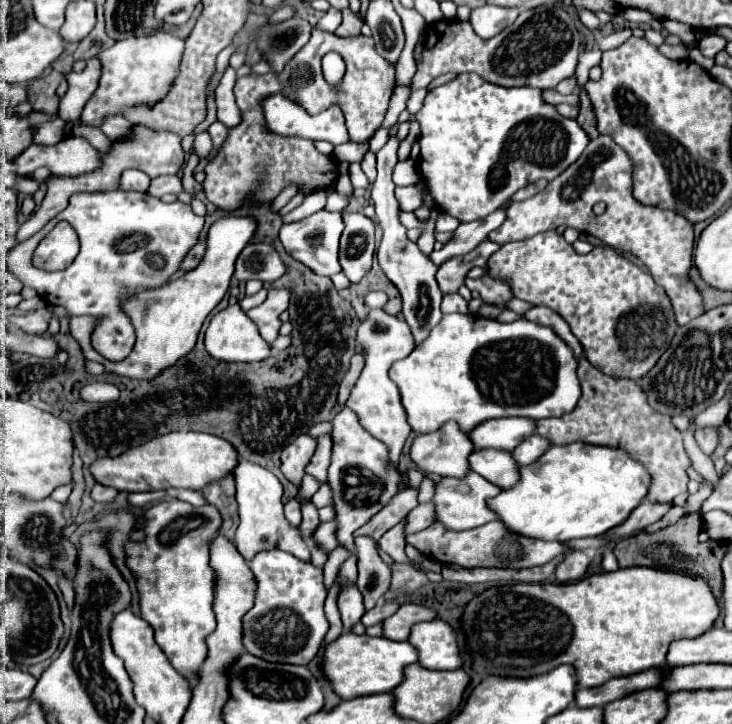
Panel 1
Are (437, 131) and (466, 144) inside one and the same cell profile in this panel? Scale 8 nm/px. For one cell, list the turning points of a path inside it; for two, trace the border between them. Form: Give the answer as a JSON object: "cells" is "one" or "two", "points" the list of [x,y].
{"cells":"one","points":[[454,131]]}

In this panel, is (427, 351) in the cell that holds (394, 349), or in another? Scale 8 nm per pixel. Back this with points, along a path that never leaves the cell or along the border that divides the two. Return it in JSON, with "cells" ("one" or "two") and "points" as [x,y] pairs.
{"cells":"two","points":[[412,430],[407,421],[405,408],[401,403],[399,386],[389,377],[389,371],[393,363],[409,355],[416,347],[416,344]]}

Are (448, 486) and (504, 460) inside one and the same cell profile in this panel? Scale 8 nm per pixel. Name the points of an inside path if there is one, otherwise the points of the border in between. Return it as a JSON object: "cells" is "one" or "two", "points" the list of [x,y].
{"cells":"two","points":[[472,470],[474,472],[479,473],[479,475],[485,476],[485,479],[488,479],[489,481],[491,481],[491,483],[497,484],[504,490]]}

